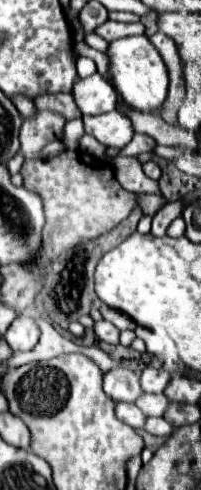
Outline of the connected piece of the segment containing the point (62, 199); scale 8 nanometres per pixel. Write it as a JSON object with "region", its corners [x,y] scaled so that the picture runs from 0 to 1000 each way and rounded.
{"region":[[[323,306],[244,327],[124,327],[104,339],[114,380],[204,396],[224,412],[224,469],[214,469],[214,527],[224,547],[313,510],[383,502],[423,486],[483,486],[572,465],[682,420],[672,396],[592,380],[562,359],[562,343],[532,331],[493,331],[453,314]]]}

